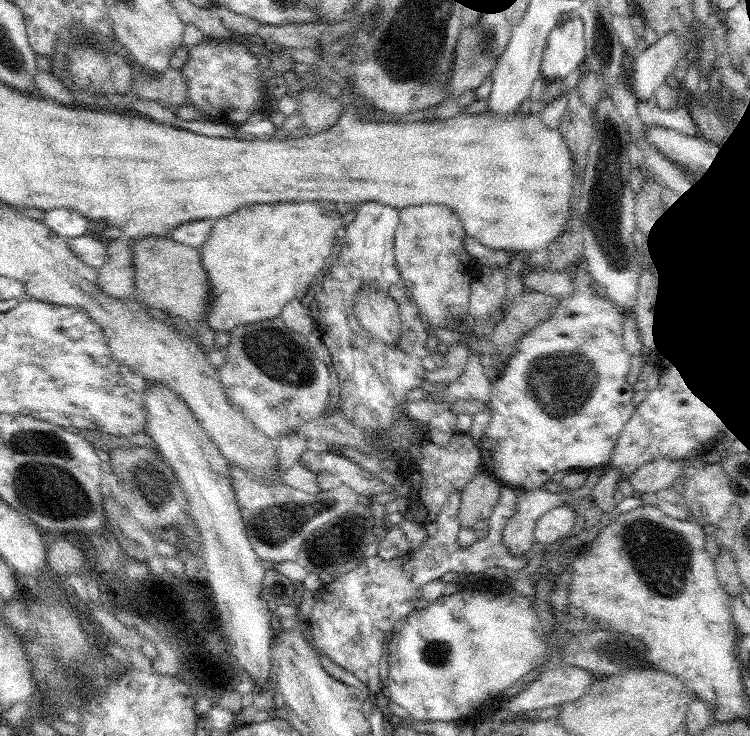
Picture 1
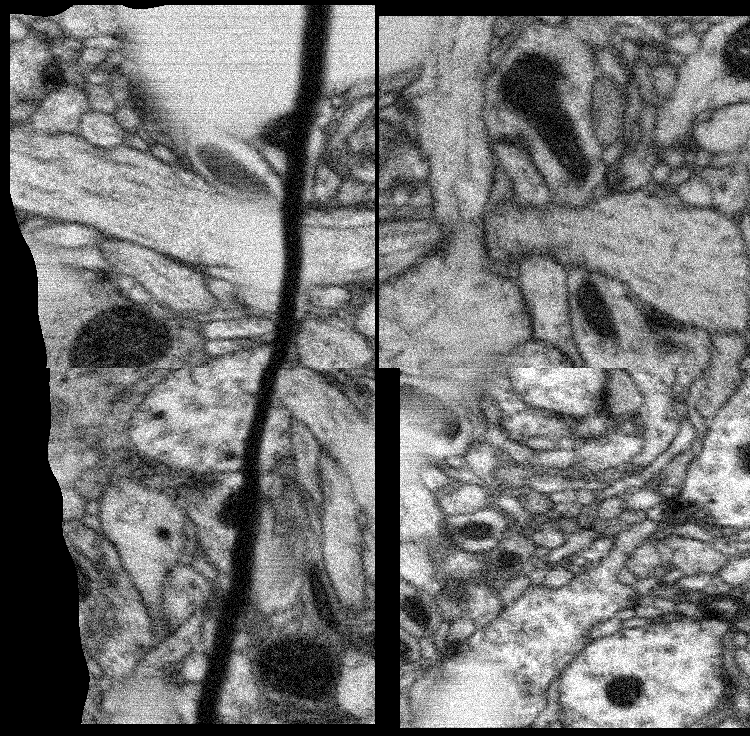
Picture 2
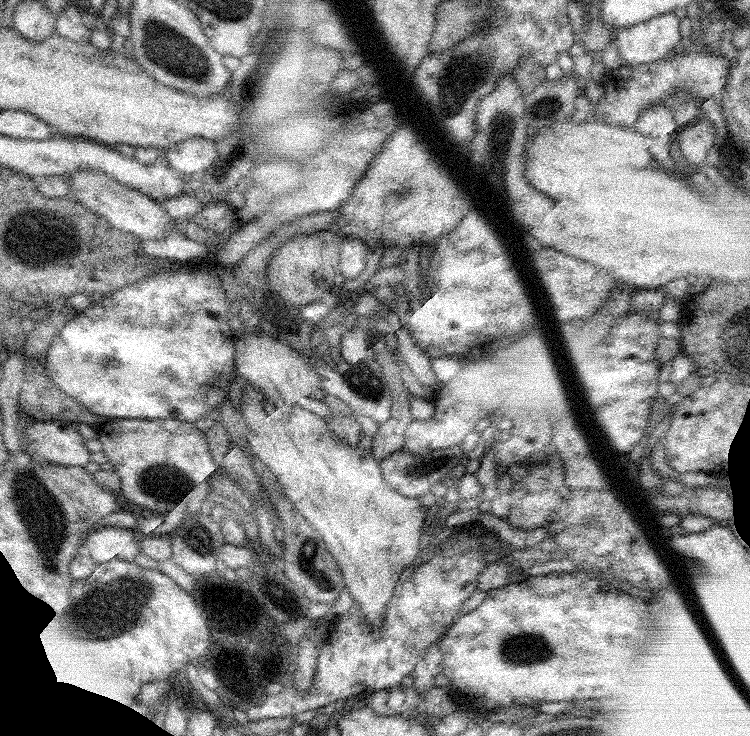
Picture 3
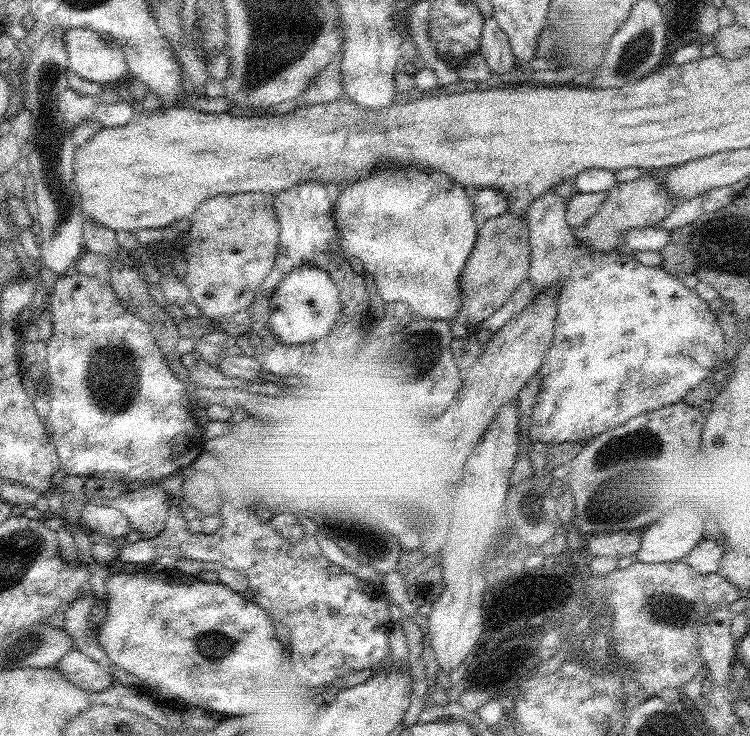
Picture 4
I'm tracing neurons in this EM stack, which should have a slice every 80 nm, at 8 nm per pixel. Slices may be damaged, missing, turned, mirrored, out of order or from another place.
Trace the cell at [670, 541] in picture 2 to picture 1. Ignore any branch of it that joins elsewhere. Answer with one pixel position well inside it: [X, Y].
[532, 504]

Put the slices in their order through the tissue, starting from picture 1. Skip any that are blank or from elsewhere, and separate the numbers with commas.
1, 4, 2, 3

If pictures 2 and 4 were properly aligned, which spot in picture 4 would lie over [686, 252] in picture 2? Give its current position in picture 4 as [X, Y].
[129, 167]

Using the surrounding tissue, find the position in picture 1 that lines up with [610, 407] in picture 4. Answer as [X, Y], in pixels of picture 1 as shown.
[53, 408]

